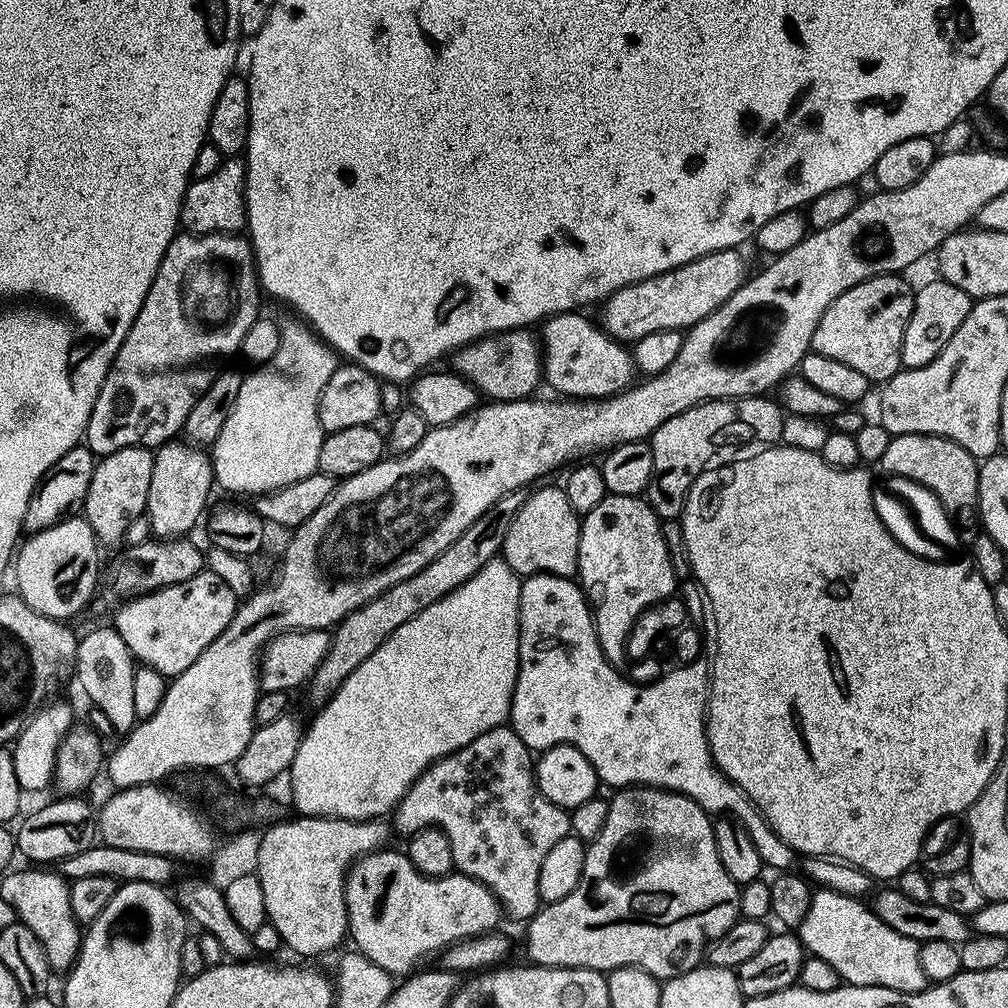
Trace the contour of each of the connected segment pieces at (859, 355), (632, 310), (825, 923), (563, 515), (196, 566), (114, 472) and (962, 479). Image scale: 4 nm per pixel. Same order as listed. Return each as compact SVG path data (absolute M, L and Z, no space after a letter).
M900 274L875 276L846 290L846 294L839 296L826 310L826 314L822 314L814 330L811 351L826 358L834 358L838 362L846 362L846 366L854 366L854 370L858 370L858 374L862 374L870 382L883 382L895 372L901 371L900 347L904 341L906 322L910 322L910 314L916 301L913 285L908 285L904 278Z
M723 248L721 252L711 252L689 264L678 266L661 276L651 276L637 284L628 284L619 288L613 296L603 301L604 322L602 328L613 340L619 342L635 342L644 335L654 334L655 331L687 330L692 328L702 318L706 318L718 306L722 306L744 285L750 269L744 265L744 260L739 256L736 248Z
M813 891L808 913L798 929L798 939L811 955L829 964L841 981L893 988L901 994L920 992L926 986L920 965L920 944L883 924L875 911L857 897Z
M563 487L539 488L523 497L520 509L514 514L504 539L502 559L521 578L536 572L575 577L581 517L570 506Z
M147 538L136 544L125 556L116 560L112 569L107 569L106 580L112 583L112 592L119 598L144 596L178 582L190 582L199 572L205 571L204 556L192 538Z
M123 448L96 461L94 478L84 499L83 519L94 530L97 541L116 544L136 519L145 515L146 494L150 490L153 453L147 448Z
M926 434L894 436L890 446L886 446L878 468L889 477L901 476L928 487L948 510L968 508L971 504L973 507L977 503L980 464L976 457L953 440Z

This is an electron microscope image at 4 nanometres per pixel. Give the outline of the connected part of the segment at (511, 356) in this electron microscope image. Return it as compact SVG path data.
M513 328L510 332L496 332L481 340L473 340L465 348L451 353L451 360L451 371L469 380L481 397L492 402L529 399L535 393L532 391L542 384L542 345L537 333L528 328Z

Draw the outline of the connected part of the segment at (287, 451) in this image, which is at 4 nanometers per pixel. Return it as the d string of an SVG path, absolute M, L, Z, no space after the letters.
M295 323L281 327L278 354L274 354L268 364L261 364L245 375L230 418L226 418L222 434L218 434L216 443L211 445L212 475L215 483L228 492L267 494L319 469L318 454L326 435L320 424L320 396L330 382L330 374L338 367L338 356L315 332L303 323Z

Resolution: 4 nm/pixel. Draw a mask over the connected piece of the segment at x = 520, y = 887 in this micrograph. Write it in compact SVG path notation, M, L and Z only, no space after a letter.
M501 726L483 732L464 748L437 760L413 782L394 809L396 828L410 838L423 828L440 828L450 838L457 873L482 882L496 896L501 909L516 920L527 922L540 911L542 901L538 890L538 874L546 854L569 836L572 821L565 809L559 808L541 794L536 785L534 756L511 727Z

